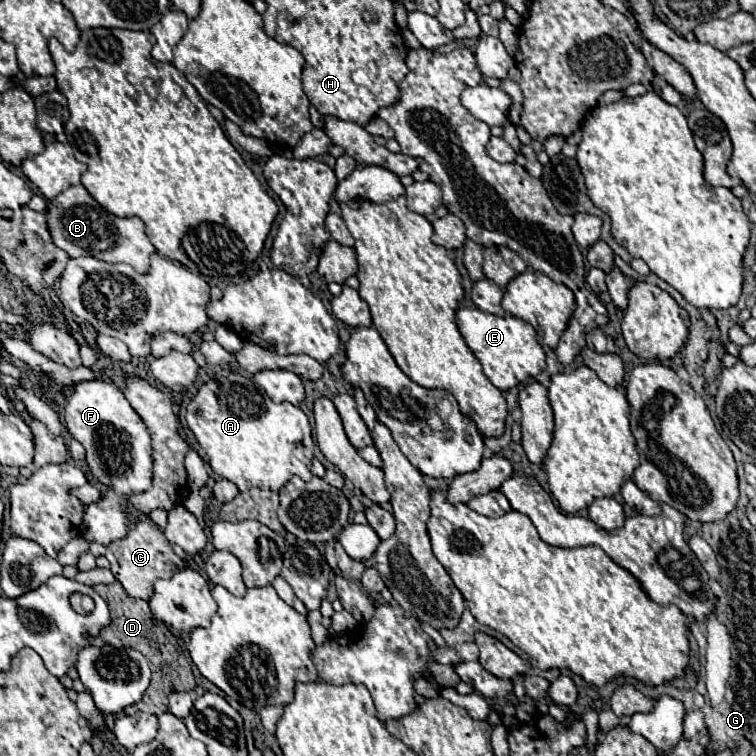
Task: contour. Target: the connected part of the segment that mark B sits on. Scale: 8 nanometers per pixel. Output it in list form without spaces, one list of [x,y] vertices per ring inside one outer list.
[[[79,184],[69,186],[63,194],[47,206],[47,228],[51,234],[53,244],[65,250],[71,258],[77,256],[93,256],[105,262],[125,262],[131,264],[137,272],[145,274],[149,270],[149,256],[155,252],[153,244],[145,236],[145,226],[137,216],[119,218],[107,212],[97,200]]]

